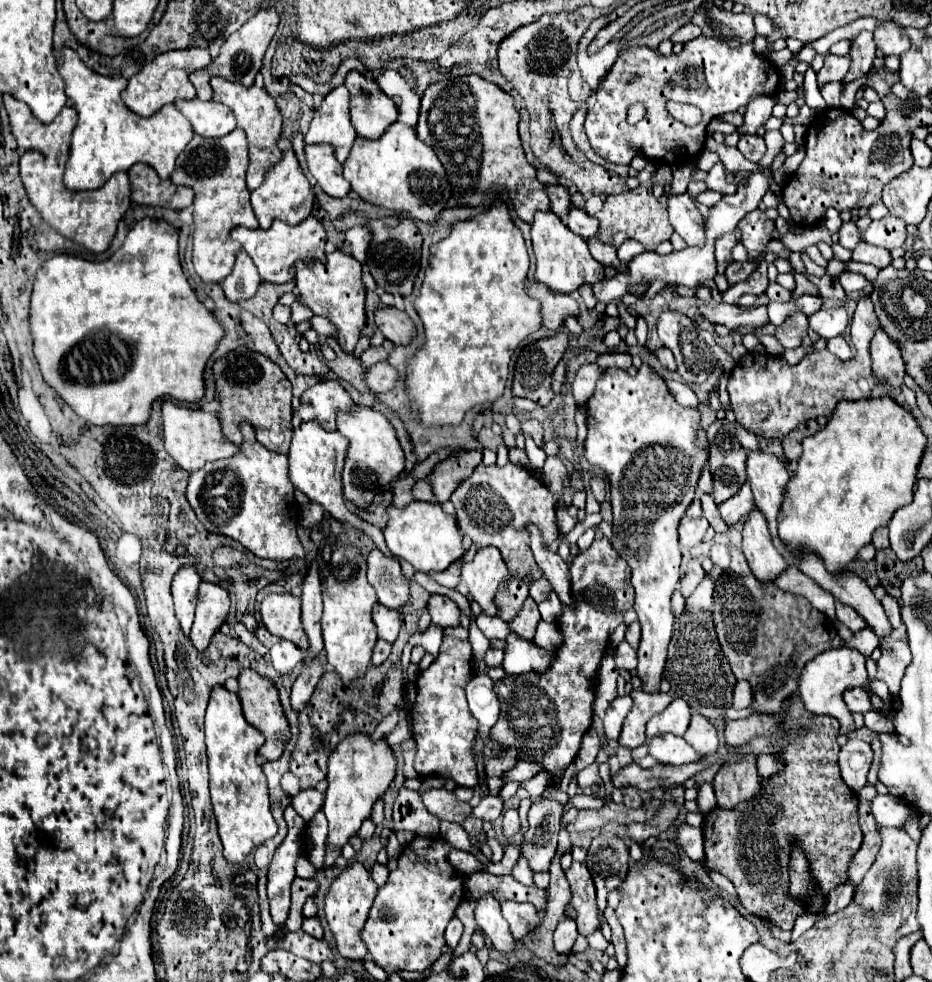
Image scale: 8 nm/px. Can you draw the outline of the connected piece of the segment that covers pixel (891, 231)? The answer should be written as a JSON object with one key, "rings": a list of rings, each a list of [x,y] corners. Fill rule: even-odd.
{"rings":[[[886,216],[882,220],[876,220],[868,226],[868,230],[862,234],[864,242],[880,248],[900,248],[906,240],[906,224],[894,216]]]}

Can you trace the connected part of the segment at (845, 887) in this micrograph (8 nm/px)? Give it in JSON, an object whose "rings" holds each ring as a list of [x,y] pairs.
{"rings":[[[849,882],[831,890],[828,894],[828,904],[826,905],[826,910],[822,913],[822,917],[846,908],[853,900],[854,892],[855,887]]]}

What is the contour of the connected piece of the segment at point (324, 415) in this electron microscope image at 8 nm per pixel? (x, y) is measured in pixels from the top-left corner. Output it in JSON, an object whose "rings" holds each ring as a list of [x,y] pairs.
{"rings":[[[324,380],[300,396],[296,414],[302,422],[318,422],[324,430],[336,430],[336,412],[352,408],[354,402],[338,380]]]}

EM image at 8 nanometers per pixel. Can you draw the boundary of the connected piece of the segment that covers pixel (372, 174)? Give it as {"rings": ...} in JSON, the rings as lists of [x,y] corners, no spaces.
{"rings":[[[394,122],[378,140],[356,138],[344,162],[344,178],[362,200],[394,212],[408,212],[424,222],[434,222],[450,200],[450,184],[440,160],[430,146],[418,140],[414,128],[400,122]]]}

